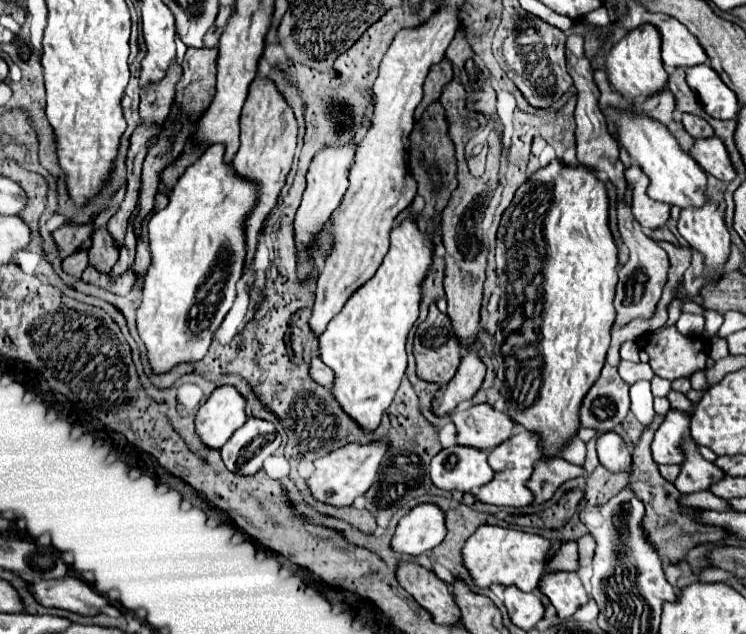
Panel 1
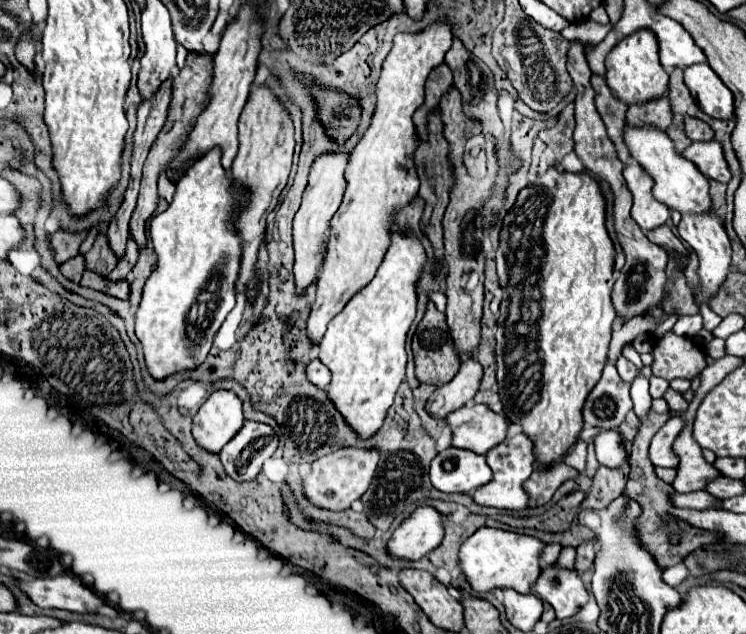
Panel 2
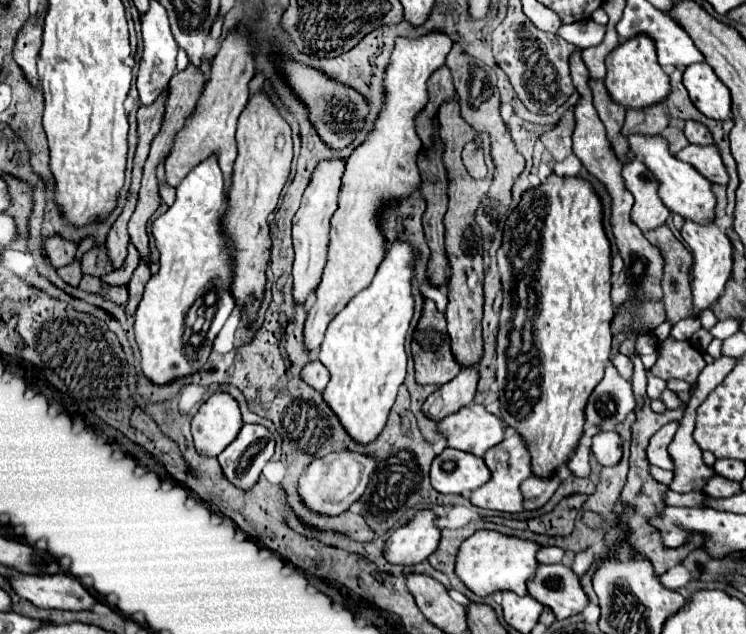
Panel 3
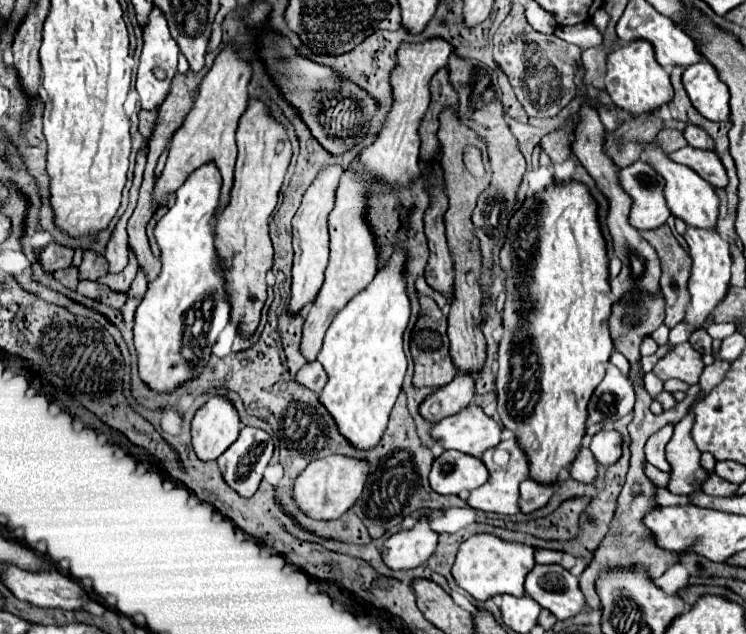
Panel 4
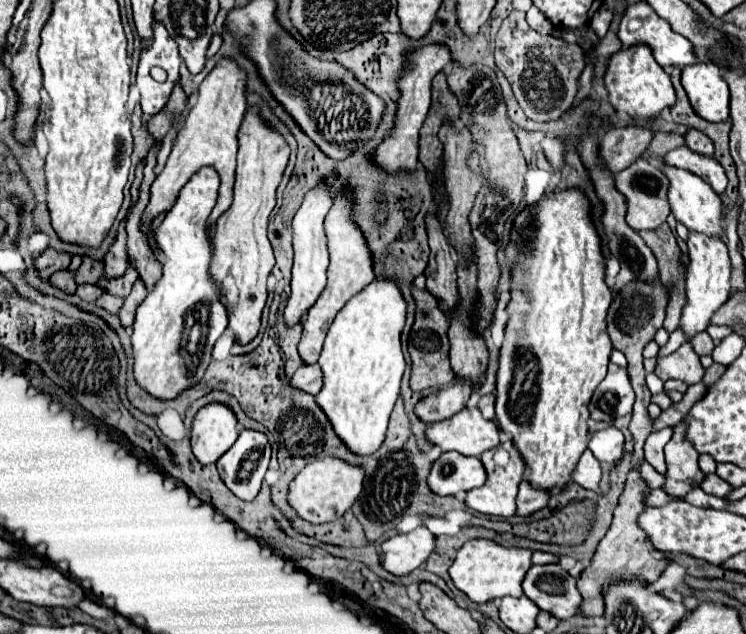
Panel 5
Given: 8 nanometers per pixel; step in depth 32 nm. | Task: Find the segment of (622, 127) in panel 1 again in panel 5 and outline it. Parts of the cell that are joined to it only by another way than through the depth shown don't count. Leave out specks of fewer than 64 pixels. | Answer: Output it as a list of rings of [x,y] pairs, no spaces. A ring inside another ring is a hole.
[[[664,166],[666,176],[670,178],[670,192],[668,192],[668,200],[670,200],[670,208],[674,218],[684,224],[690,232],[700,232],[712,238],[724,238],[722,234],[722,200],[720,196],[698,176],[694,176],[692,172],[680,170],[680,168],[672,168],[672,166]]]

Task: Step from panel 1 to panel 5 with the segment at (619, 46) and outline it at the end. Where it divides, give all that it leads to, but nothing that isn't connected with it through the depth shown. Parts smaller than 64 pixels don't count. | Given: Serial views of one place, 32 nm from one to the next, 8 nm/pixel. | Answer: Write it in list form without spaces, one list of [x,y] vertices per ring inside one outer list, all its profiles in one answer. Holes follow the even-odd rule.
[[[632,46],[622,48],[610,58],[604,86],[608,90],[608,100],[616,112],[628,114],[630,118],[638,120],[654,120],[662,114],[662,110],[672,108],[676,102],[676,94],[670,82],[670,76],[662,70],[660,64],[656,64],[652,52],[646,46]]]

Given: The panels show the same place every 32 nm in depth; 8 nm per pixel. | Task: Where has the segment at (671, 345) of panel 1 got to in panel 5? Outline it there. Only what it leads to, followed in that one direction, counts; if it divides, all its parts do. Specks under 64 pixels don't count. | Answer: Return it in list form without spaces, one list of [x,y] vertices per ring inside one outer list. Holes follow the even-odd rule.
[[[684,342],[674,354],[660,358],[660,362],[654,368],[654,374],[664,382],[670,378],[676,378],[690,386],[702,380],[704,368],[700,364],[700,356],[692,350],[688,342]]]

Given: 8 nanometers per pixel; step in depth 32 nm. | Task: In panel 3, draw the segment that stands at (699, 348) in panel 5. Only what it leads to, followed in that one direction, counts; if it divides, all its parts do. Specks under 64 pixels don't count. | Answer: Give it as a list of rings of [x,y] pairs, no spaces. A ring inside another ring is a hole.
[[[700,328],[698,332],[694,332],[692,334],[692,338],[690,338],[690,342],[694,344],[694,346],[698,346],[702,352],[706,352],[706,348],[708,348],[708,344],[712,342],[712,336],[710,336],[710,332],[708,330],[704,330],[704,328]]]

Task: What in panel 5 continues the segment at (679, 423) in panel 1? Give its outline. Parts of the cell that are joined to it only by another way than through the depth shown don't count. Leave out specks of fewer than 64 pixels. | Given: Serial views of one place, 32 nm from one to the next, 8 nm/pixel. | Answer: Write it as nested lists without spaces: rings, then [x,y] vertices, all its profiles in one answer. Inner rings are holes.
[[[662,428],[652,432],[646,442],[644,442],[644,460],[652,464],[652,468],[660,474],[666,472],[666,462],[664,462],[664,446],[672,438],[672,428]]]

